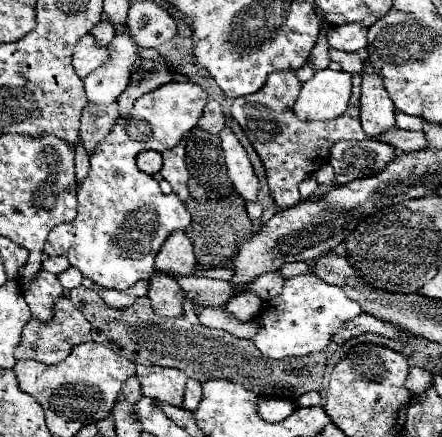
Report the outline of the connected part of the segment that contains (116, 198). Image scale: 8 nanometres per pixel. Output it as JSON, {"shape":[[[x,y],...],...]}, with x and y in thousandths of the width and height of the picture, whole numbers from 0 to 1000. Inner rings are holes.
{"shape":[[[437,183],[382,188],[310,224],[301,252],[251,293],[206,352],[206,384],[174,430],[174,499],[124,517],[97,563],[106,586],[147,586],[161,609],[233,659],[287,664],[314,641],[337,641],[351,586],[391,526],[428,517],[428,485],[396,449],[369,449],[360,421],[324,398],[305,362],[324,343],[373,348],[446,288],[468,238],[468,211]]]}

